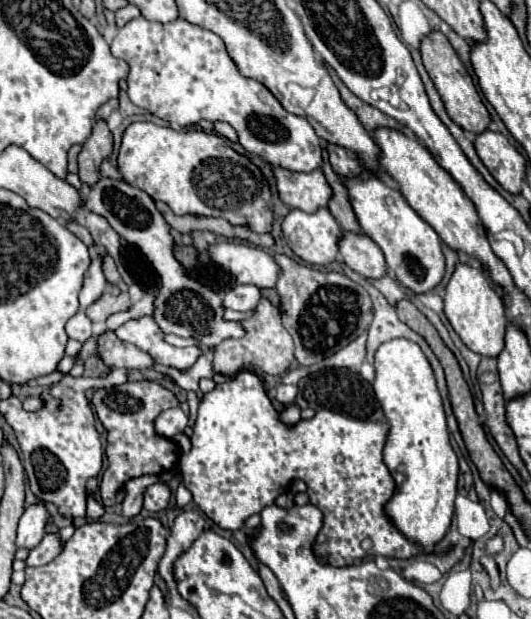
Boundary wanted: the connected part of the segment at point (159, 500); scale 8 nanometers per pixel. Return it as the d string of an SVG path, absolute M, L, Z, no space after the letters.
M157 482L157 484L153 484L153 486L149 486L145 490L145 504L143 504L143 508L149 510L149 512L161 512L161 510L167 508L169 498L171 498L169 484Z

